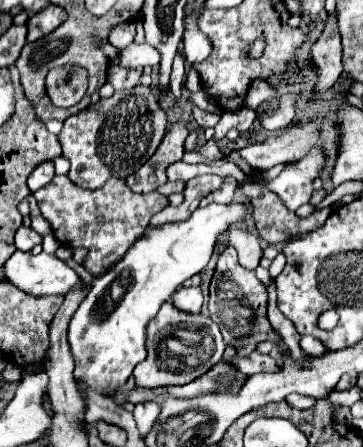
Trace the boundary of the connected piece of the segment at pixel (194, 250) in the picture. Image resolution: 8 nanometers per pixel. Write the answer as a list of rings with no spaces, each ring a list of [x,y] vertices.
[[[211,202],[205,208],[197,208],[183,222],[173,222],[173,224],[163,224],[153,228],[147,226],[143,236],[133,246],[129,246],[125,256],[107,274],[99,278],[89,276],[89,272],[85,272],[73,259],[66,261],[73,270],[79,270],[79,276],[87,280],[89,284],[89,292],[85,300],[81,302],[81,308],[77,308],[77,312],[73,314],[69,324],[69,334],[67,334],[71,354],[75,358],[75,372],[73,372],[75,380],[79,384],[85,384],[87,390],[95,390],[103,396],[113,396],[117,388],[121,388],[129,380],[129,376],[133,374],[133,368],[147,358],[147,348],[145,348],[147,326],[155,318],[159,308],[171,300],[175,288],[179,288],[187,278],[191,278],[193,274],[199,274],[207,266],[217,236],[229,230],[231,226],[239,226],[239,228],[245,226],[247,220],[249,220],[249,204]]]

